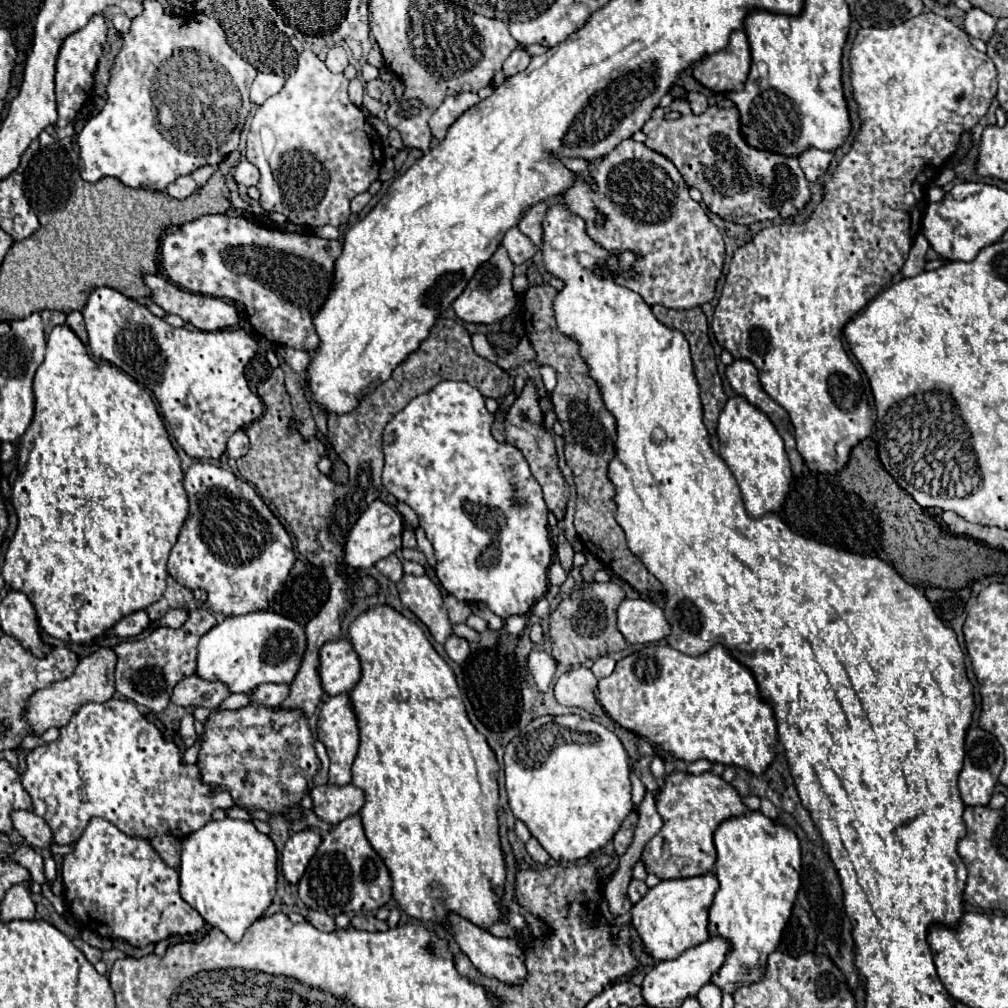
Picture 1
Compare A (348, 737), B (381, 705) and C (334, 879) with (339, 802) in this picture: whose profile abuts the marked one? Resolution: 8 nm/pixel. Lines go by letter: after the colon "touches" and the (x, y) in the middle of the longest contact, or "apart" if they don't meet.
A: touches (339, 785)
B: touches (362, 793)
C: touches (346, 817)

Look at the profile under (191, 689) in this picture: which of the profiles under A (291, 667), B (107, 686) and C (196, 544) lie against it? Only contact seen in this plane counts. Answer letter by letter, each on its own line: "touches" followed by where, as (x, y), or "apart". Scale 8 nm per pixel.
A: touches (214, 680)
B: apart
C: apart

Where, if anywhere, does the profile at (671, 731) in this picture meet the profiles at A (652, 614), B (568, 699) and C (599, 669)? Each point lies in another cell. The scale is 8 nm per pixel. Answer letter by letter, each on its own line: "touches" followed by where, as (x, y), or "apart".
A: touches (654, 642)
B: touches (598, 700)
C: touches (610, 674)

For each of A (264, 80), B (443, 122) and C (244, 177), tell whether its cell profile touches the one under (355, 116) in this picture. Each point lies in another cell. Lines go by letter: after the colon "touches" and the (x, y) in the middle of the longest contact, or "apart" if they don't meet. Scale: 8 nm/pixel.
A: touches (274, 94)
B: apart
C: touches (258, 170)

